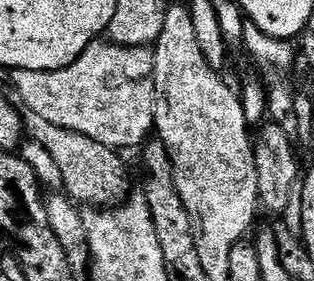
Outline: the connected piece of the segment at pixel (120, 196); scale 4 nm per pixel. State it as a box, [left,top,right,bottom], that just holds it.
[23,111,132,210]

